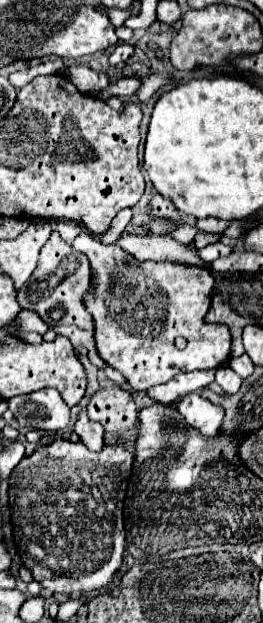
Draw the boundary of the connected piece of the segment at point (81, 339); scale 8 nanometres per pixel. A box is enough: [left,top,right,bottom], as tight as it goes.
[53,325,103,369]

